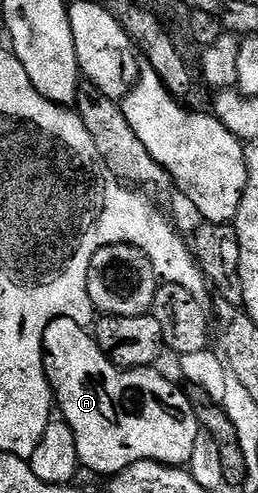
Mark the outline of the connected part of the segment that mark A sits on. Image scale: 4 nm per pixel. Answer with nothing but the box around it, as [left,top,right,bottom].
[42,319,200,475]

